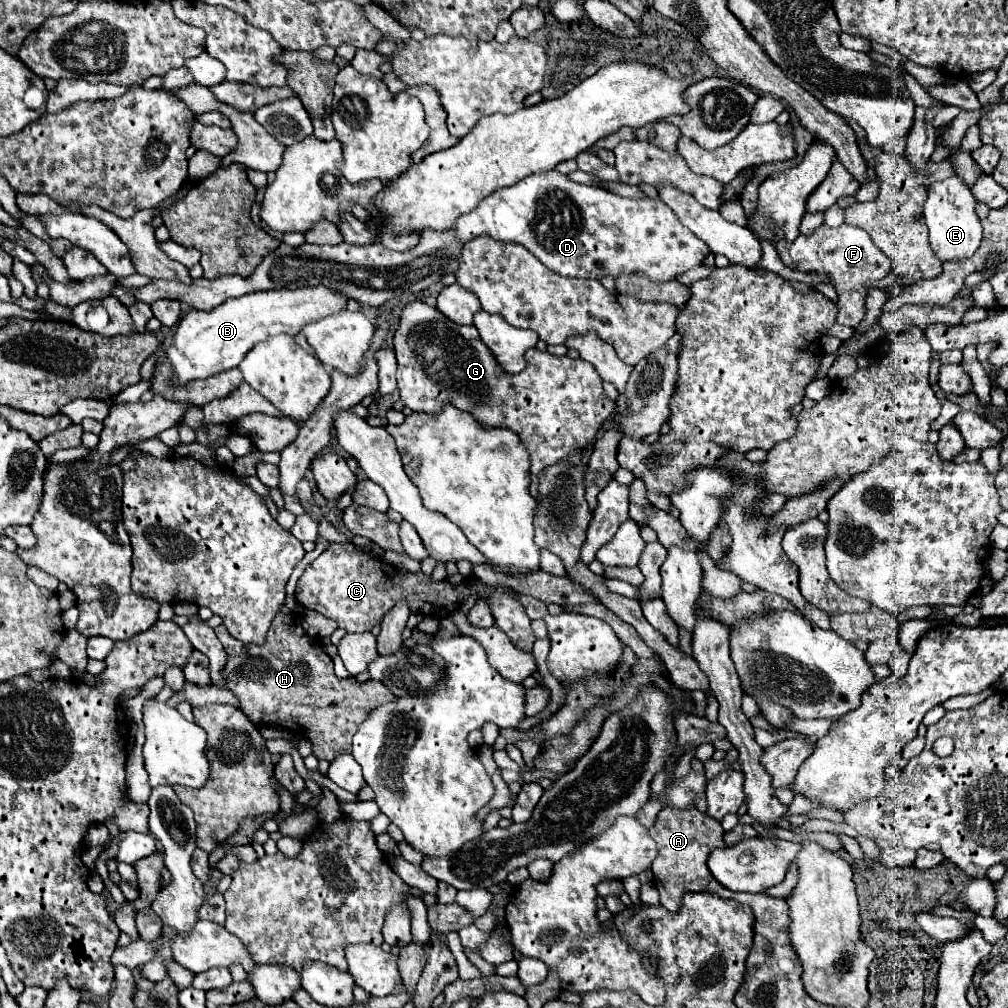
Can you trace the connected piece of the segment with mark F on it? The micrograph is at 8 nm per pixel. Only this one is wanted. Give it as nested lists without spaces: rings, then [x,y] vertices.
[[[820,226],[810,236],[798,236],[794,242],[786,242],[782,232],[776,232],[776,250],[782,262],[800,272],[826,272],[832,278],[832,284],[838,292],[838,320],[840,324],[856,328],[864,318],[864,298],[872,284],[884,280],[890,274],[888,258],[874,246],[870,236],[856,226],[828,228]]]

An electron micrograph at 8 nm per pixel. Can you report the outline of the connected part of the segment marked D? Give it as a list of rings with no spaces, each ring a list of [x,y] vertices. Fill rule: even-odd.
[[[558,170],[532,174],[514,186],[492,192],[476,210],[460,216],[454,228],[462,242],[480,234],[516,242],[526,246],[548,270],[586,280],[632,272],[644,274],[652,282],[668,282],[700,266],[710,254],[710,248],[682,226],[662,200],[622,198],[600,186],[576,184]]]

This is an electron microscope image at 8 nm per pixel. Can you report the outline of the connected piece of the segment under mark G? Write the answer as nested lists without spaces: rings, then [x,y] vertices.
[[[408,302],[404,306],[394,332],[394,352],[398,360],[398,390],[404,406],[414,412],[430,414],[440,412],[442,402],[448,400],[456,408],[476,416],[480,424],[488,428],[510,428],[520,436],[522,444],[530,452],[530,492],[534,498],[538,498],[538,474],[546,466],[556,464],[560,458],[586,448],[602,422],[614,412],[614,402],[604,394],[602,380],[592,364],[584,360],[570,360],[566,356],[558,358],[534,348],[526,354],[528,364],[520,374],[506,374],[496,364],[492,352],[482,344],[474,326],[460,326],[424,302]]]

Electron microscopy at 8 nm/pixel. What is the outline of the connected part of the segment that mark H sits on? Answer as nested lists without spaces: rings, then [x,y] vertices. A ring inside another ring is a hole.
[[[278,612],[276,618],[272,620],[266,642],[260,648],[234,640],[232,636],[228,636],[228,630],[222,624],[216,628],[216,636],[218,636],[218,640],[222,642],[222,646],[228,652],[228,662],[224,666],[224,676],[228,678],[226,686],[240,700],[244,714],[258,726],[276,726],[276,724],[280,724],[282,728],[286,728],[290,732],[306,736],[312,742],[312,754],[318,760],[332,762],[338,754],[350,752],[352,736],[358,732],[358,728],[366,720],[368,712],[372,712],[372,708],[378,708],[380,704],[394,698],[394,694],[378,680],[368,680],[368,682],[360,684],[352,676],[350,678],[338,678],[334,674],[332,658],[324,652],[320,640],[310,638],[302,630],[300,618],[296,618],[294,614]]]

